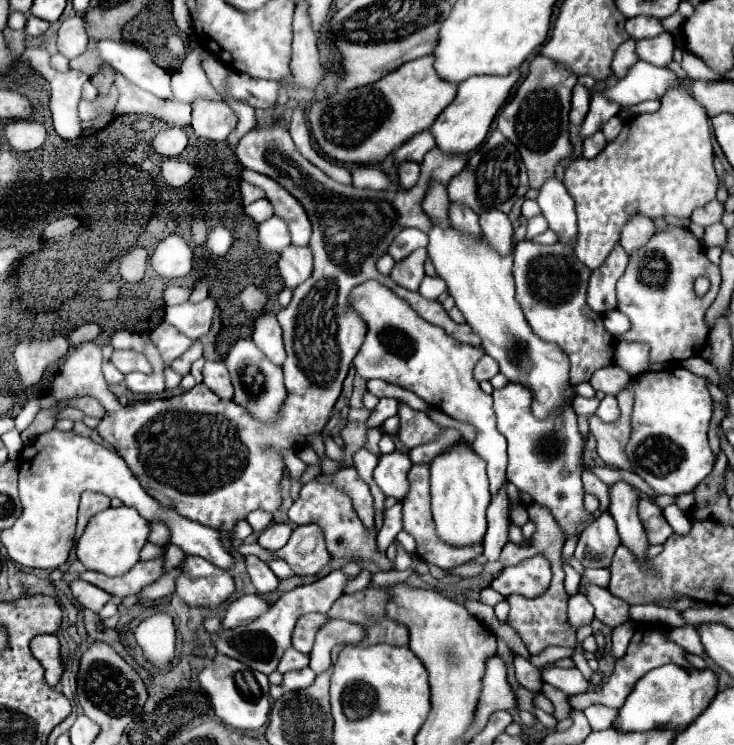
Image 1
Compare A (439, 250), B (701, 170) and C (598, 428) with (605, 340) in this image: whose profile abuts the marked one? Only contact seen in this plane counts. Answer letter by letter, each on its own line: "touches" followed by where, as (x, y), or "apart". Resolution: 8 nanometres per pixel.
A: touches (529, 324)
B: touches (579, 259)
C: apart

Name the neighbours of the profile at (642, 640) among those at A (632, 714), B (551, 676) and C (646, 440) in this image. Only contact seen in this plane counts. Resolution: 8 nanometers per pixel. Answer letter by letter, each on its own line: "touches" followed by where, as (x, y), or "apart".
A: touches (647, 672)
B: touches (577, 694)
C: apart

